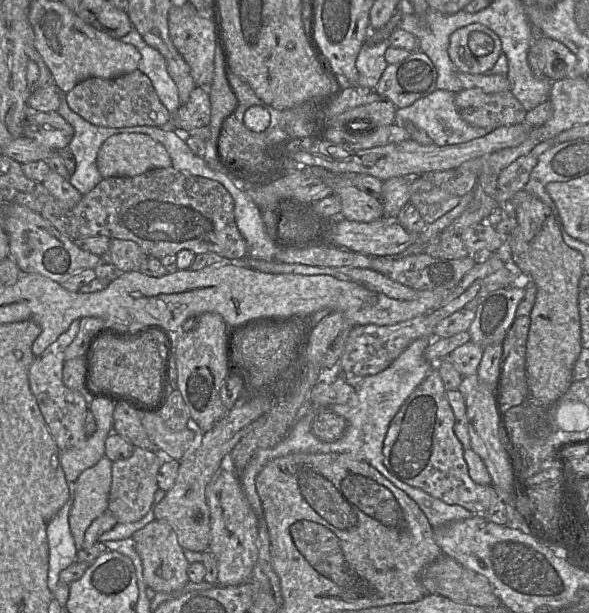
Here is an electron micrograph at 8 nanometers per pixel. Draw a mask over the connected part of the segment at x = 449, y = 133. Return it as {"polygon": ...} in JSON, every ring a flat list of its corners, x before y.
{"polygon":[[436,89,431,94,416,100,412,105,396,109,395,124,405,126,405,122,411,122,422,129,428,137,438,146,461,144,473,139,485,136,492,129,471,126,466,123,458,113,455,102,455,93]]}

